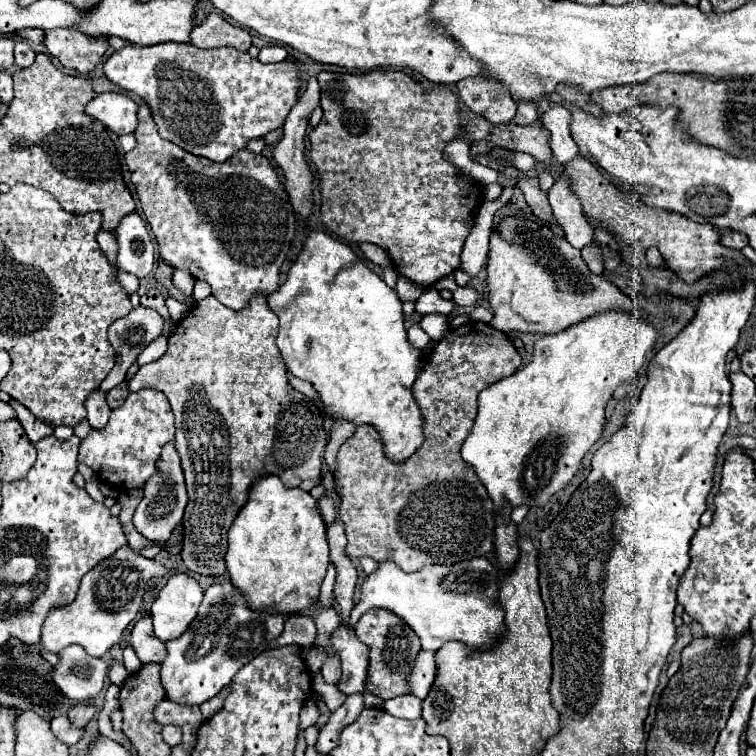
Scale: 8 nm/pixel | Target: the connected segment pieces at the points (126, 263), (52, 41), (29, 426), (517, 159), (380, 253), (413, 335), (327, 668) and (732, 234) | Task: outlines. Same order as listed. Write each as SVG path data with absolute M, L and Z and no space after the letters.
M136 211L126 213L116 225L116 241L120 247L118 267L136 277L146 277L154 267L154 243Z
M50 29L46 31L44 45L50 55L62 63L62 67L90 73L108 49L104 39L106 37L82 35L76 29Z
M10 399L10 407L16 411L16 417L18 417L18 421L22 423L22 427L24 427L24 431L26 431L26 435L30 437L32 443L38 443L38 441L40 441L42 437L46 437L48 433L54 433L52 427L48 427L48 425L42 423L42 421L38 421L24 405L20 405L16 399Z
M514 153L512 163L520 169L520 171L532 171L536 167L536 159L528 153Z
M360 243L360 249L364 251L364 255L370 261L374 261L382 267L392 267L392 261L388 259L388 251L384 251L384 247L376 247L374 243Z
M412 325L412 327L408 329L408 339L410 339L410 343L412 343L416 349L420 349L420 351L424 351L424 349L432 343L432 339L420 329L420 325Z
M330 655L322 665L322 677L326 683L332 683L332 685L340 681L340 659L336 655Z
M726 231L726 233L722 233L720 243L724 247L730 247L730 249L742 249L748 243L748 237L744 233L738 233L738 231Z

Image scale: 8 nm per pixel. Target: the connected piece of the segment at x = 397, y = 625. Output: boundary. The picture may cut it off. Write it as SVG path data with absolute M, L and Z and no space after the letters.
M376 609L368 611L354 627L356 637L370 647L370 667L368 667L368 679L366 679L366 691L372 695L378 695L382 699L392 699L396 695L408 693L406 677L414 665L414 659L420 651L420 641L414 635L414 631L398 619L394 613Z

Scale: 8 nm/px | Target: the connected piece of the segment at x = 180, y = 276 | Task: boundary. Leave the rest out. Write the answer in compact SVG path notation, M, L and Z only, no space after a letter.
M174 271L174 277L172 277L172 283L174 287L178 287L186 297L192 297L192 291L194 291L194 277L184 271Z

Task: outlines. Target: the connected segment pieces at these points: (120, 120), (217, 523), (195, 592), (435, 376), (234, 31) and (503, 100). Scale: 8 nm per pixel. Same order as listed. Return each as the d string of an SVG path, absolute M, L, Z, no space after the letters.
M98 93L88 105L86 113L98 119L116 135L128 135L136 129L138 105L122 93Z
M212 295L194 303L194 307L190 309L188 317L184 317L182 321L176 323L174 333L168 337L168 351L164 357L160 357L154 363L142 365L138 369L138 373L130 379L128 389L130 391L140 391L144 387L152 387L162 391L172 405L174 411L174 425L176 425L176 451L180 451L180 459L182 459L182 469L184 469L184 477L186 477L186 489L188 489L188 505L186 505L186 513L184 513L184 549L182 549L182 559L186 563L186 567L192 573L204 573L204 575L222 575L226 571L224 565L224 553L226 553L226 533L230 523L234 521L234 517L238 515L240 507L246 503L246 493L248 487L262 475L274 473L278 475L286 487L298 487L300 481L312 479L320 483L320 467L322 467L322 455L324 455L324 447L328 443L328 435L324 429L324 413L320 411L318 405L314 405L314 401L310 401L306 395L302 395L300 391L296 391L290 383L288 383L288 369L284 367L282 355L276 347L276 335L278 335L278 315L268 307L268 295L254 295L248 301L248 307L240 309L240 311L232 311L230 307L224 307L220 301L216 301Z
M174 573L158 591L150 607L154 633L160 641L180 637L196 617L204 589L186 573Z
M468 321L468 333L452 331L452 335L438 341L434 349L422 357L418 379L412 385L412 395L418 401L424 417L424 443L412 457L400 463L392 463L384 455L384 443L380 443L380 435L372 425L358 425L356 433L340 445L336 455L338 467L334 473L334 485L340 497L338 513L348 537L348 557L356 559L368 555L374 561L392 559L404 571L416 571L430 563L442 565L486 557L494 549L492 499L488 499L488 493L484 487L480 487L480 479L472 475L472 467L460 459L460 443L464 443L476 419L478 393L484 387L510 377L520 365L520 355L508 335L490 327L488 323Z
M210 13L200 25L192 29L190 43L194 47L204 47L204 49L230 45L234 49L248 51L252 47L252 35L246 29L228 23L218 13Z
M468 77L458 81L460 101L478 115L484 115L494 125L512 123L516 117L516 101L510 99L500 83L484 77Z

